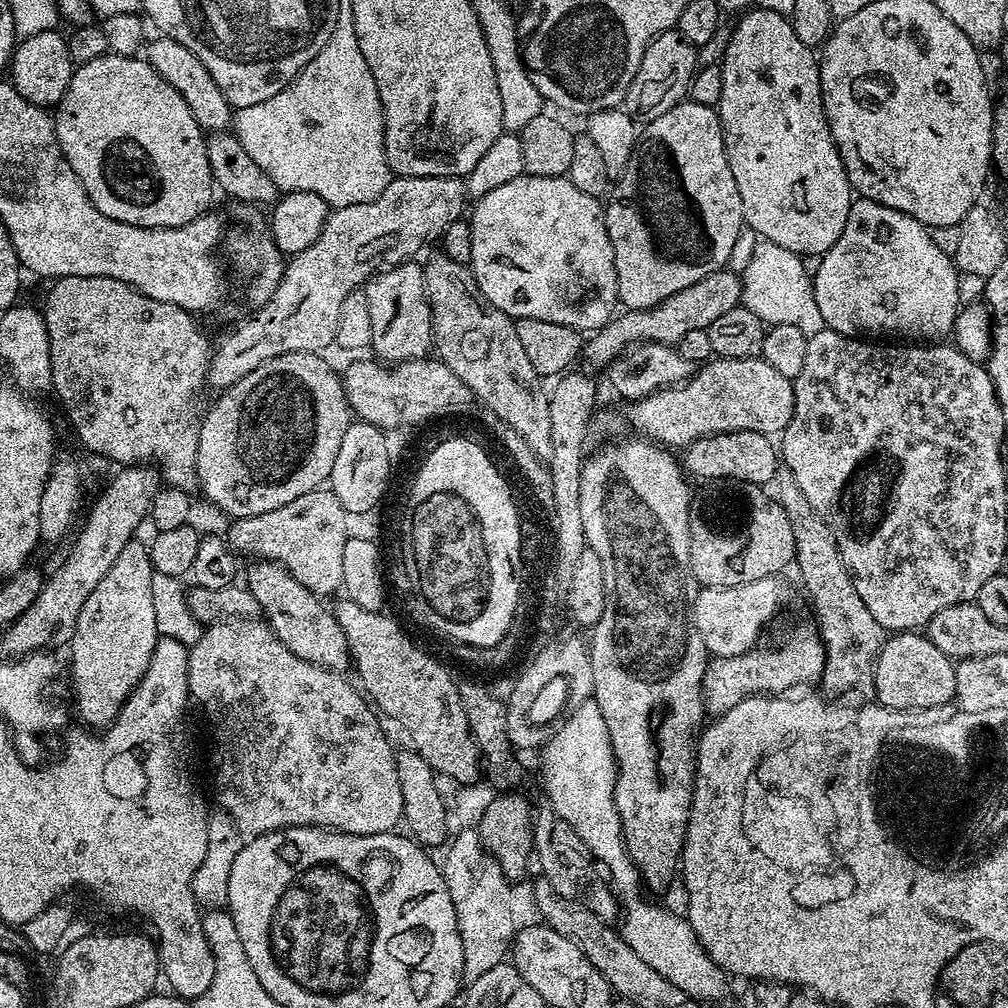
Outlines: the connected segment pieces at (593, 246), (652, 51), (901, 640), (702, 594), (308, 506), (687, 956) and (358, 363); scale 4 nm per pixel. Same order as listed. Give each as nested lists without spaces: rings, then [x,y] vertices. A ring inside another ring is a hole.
[[[525,174],[490,190],[473,204],[470,269],[482,294],[494,307],[516,320],[542,318],[542,322],[558,322],[558,326],[570,326],[581,334],[595,333],[612,319],[618,308],[614,246],[610,246],[604,208],[597,197],[582,194],[578,186],[562,176]]]
[[[663,32],[658,34],[646,46],[646,54],[642,54],[642,62],[638,66],[638,74],[630,82],[630,86],[624,95],[623,111],[632,115],[637,122],[647,122],[654,118],[662,118],[666,110],[670,110],[675,104],[681,103],[689,95],[692,77],[698,71],[696,62],[697,49],[686,38],[682,38],[679,32]]]
[[[919,631],[897,632],[884,641],[876,663],[875,703],[896,711],[942,707],[956,699],[956,664],[942,654],[927,634]]]
[[[776,576],[758,578],[758,582],[746,582],[742,586],[701,587],[692,603],[692,621],[713,657],[741,656],[757,647],[756,639],[787,600],[788,588]]]
[[[321,486],[310,490],[310,494],[302,494],[302,498],[294,498],[294,502],[286,502],[286,506],[278,506],[278,510],[233,519],[226,539],[241,557],[273,560],[298,578],[306,590],[328,598],[331,592],[339,593],[344,587],[342,546],[350,535],[348,520],[350,516],[342,502],[338,502],[331,490]]]
[[[595,698],[574,709],[570,718],[566,718],[563,726],[543,745],[540,754],[540,772],[544,775],[548,800],[557,812],[555,815],[569,824],[585,849],[604,863],[603,871],[622,909],[618,931],[626,946],[630,946],[650,970],[658,970],[660,977],[677,993],[701,1002],[718,999],[728,988],[729,977],[724,969],[706,954],[687,918],[675,916],[660,904],[651,904],[642,891],[642,881],[624,845],[618,810],[614,806],[616,759],[610,746],[610,732],[606,730],[606,721]]]
[[[439,358],[404,360],[389,366],[379,359],[356,360],[342,372],[344,393],[349,409],[361,421],[385,430],[408,428],[411,424],[424,424],[435,416],[448,416],[460,412],[474,397],[462,379]]]

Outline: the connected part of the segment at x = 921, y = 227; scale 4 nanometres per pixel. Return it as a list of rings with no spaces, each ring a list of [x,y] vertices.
[[[863,198],[853,199],[850,206],[850,214],[846,218],[846,230],[842,230],[838,242],[834,242],[834,246],[830,246],[830,250],[819,257],[817,264],[820,265],[817,266],[816,272],[814,268],[812,289],[814,290],[814,302],[818,302],[818,310],[822,314],[826,328],[834,330],[843,336],[895,338],[900,342],[940,342],[953,335],[956,327],[956,315],[958,315],[962,307],[960,295],[958,294],[960,272],[954,263],[953,257],[947,256],[938,248],[937,243],[934,242],[934,238],[931,237],[928,225],[918,222],[910,214],[906,214],[902,210],[894,210],[890,206],[882,206],[873,200],[865,200]]]

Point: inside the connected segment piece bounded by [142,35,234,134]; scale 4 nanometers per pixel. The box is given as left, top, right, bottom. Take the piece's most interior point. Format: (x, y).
(186, 72)

